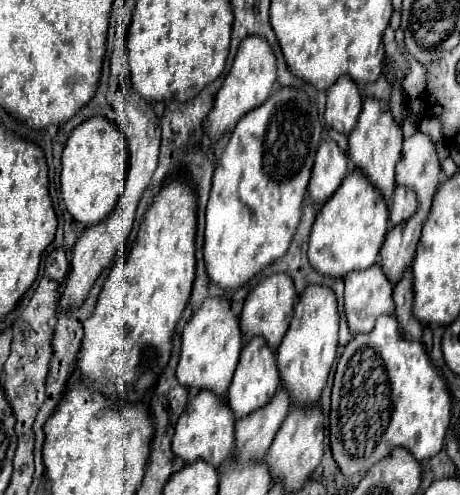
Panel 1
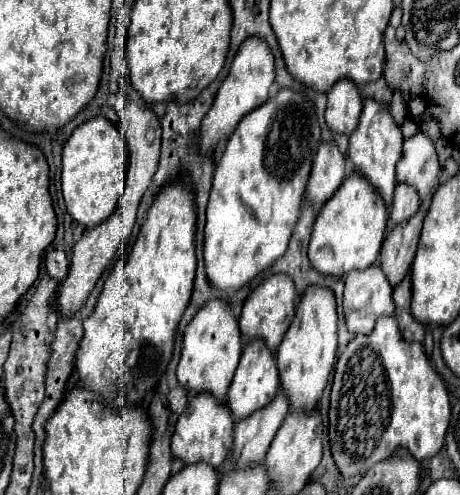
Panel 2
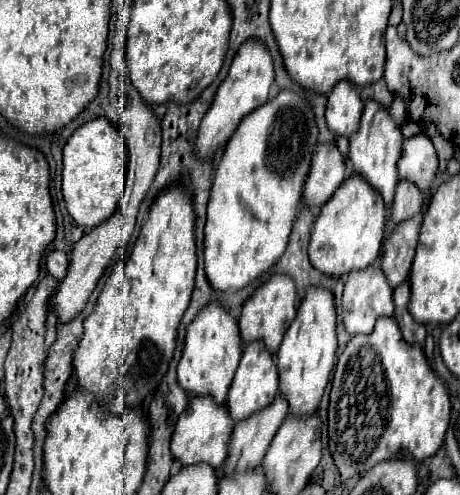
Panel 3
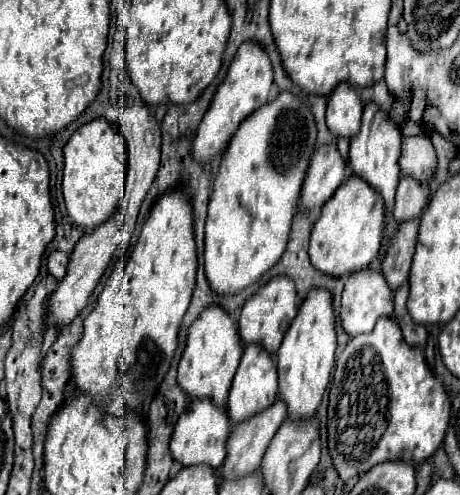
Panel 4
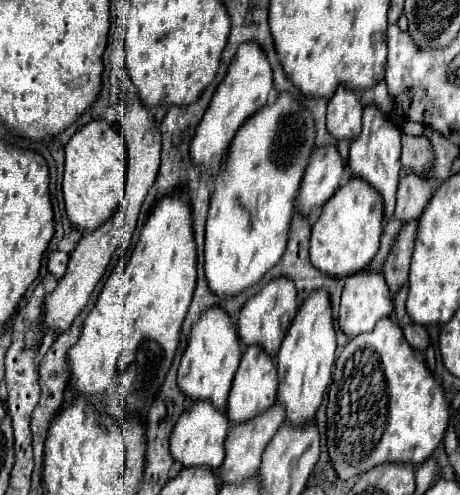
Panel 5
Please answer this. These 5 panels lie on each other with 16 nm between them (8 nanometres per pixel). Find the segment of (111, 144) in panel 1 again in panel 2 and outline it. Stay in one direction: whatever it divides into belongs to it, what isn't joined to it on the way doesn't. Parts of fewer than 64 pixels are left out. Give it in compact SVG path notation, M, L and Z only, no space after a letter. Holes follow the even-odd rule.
M104 116L80 124L68 138L62 152L62 196L70 216L90 228L106 220L124 192L128 164L126 140Z

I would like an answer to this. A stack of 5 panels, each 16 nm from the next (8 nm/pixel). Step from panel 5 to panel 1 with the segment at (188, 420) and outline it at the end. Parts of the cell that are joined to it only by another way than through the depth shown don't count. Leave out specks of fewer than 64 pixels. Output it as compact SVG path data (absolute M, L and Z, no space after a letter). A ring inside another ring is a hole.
M204 390L194 392L190 394L188 408L182 412L176 424L172 452L180 456L184 462L196 462L202 458L208 464L218 468L232 454L234 436L236 436L236 418L234 418L232 408L222 398L218 398L214 392L204 392Z

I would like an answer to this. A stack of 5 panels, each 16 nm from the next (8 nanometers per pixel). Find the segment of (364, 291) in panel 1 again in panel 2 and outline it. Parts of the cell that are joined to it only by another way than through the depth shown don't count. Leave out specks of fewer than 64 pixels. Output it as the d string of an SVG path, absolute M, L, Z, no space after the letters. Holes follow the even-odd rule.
M378 264L346 276L344 318L352 334L368 334L382 314L394 314L392 286Z

